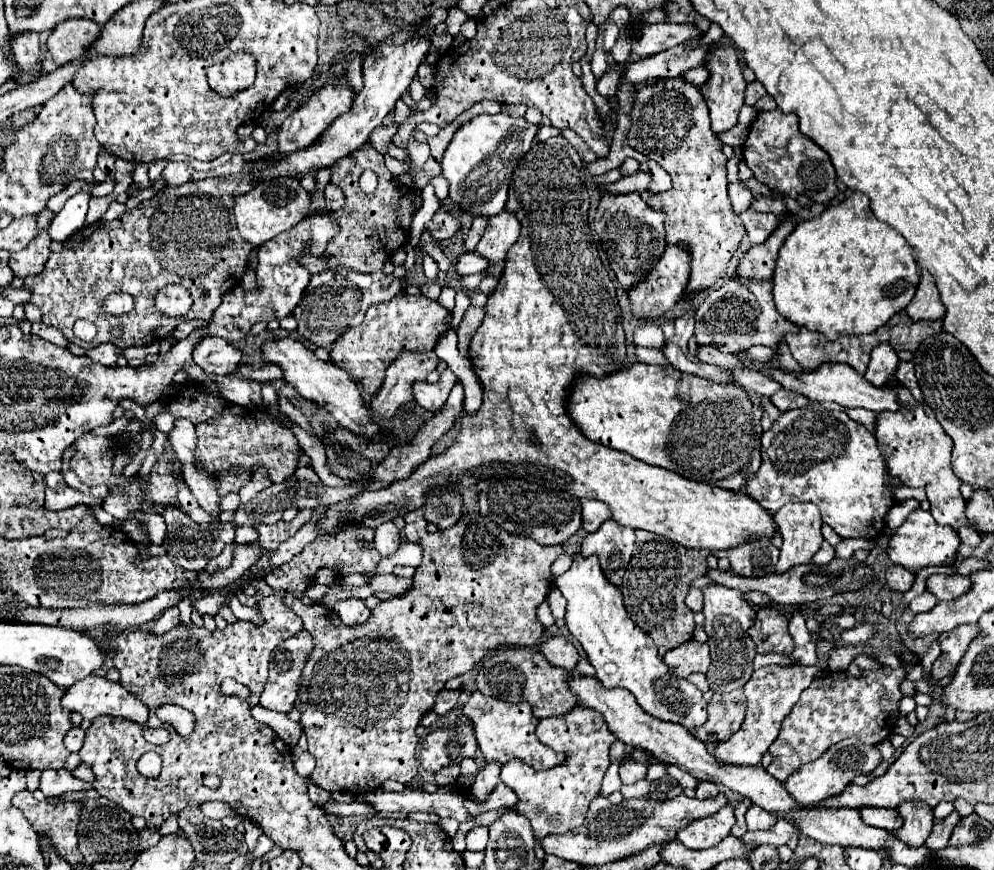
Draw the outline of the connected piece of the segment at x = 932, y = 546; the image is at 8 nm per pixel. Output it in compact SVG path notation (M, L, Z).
M919 509L891 535L887 553L893 563L909 567L909 571L919 571L923 567L931 567L931 565L947 565L947 563L953 565L959 547L961 547L961 539L955 529L937 525L929 511Z

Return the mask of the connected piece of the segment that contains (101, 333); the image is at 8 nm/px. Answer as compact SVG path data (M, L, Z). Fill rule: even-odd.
M247 159L241 173L229 175L229 177L211 177L201 181L189 181L179 187L163 187L153 199L141 201L135 209L125 211L121 217L109 221L109 223L93 223L79 229L75 235L71 235L67 241L63 241L63 249L57 253L51 253L45 269L39 275L27 277L23 289L31 291L31 303L37 305L43 313L43 323L57 327L71 343L93 349L99 343L115 343L117 347L139 347L159 341L159 337L165 337L175 331L175 327L181 321L191 319L209 319L215 307L221 303L221 295L229 289L237 287L241 283L241 277L247 267L247 255L253 249L251 243L247 243L235 225L235 217L231 217L231 203L235 195L249 193L255 185L259 185L263 179L259 177L259 159ZM167 283L179 283L185 289L189 289L193 297L193 307L185 317L179 319L167 319L171 323L163 323L163 313L155 311L153 297L155 293L165 287ZM123 291L131 293L135 297L135 309L127 315L115 317L115 315L103 315L103 299L113 293ZM77 319L87 319L97 325L97 337L93 341L81 341L73 337L73 323ZM121 327L121 337L113 337L111 329Z

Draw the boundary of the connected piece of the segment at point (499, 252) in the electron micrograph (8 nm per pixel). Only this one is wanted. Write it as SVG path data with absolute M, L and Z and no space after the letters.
M503 211L495 215L495 219L487 221L487 229L481 235L481 241L475 249L477 255L485 257L489 261L489 267L501 263L513 243L519 239L519 221L515 215Z

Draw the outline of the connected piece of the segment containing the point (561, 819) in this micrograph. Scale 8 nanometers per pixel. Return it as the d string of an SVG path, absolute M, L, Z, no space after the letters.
M573 707L567 715L541 719L537 725L537 737L557 753L565 753L563 763L551 769L535 771L521 759L511 759L501 769L501 781L517 793L519 805L515 809L531 821L533 833L541 841L547 835L567 833L583 823L587 807L599 795L601 779L611 765L609 749L617 737L609 731L597 711L583 707Z

